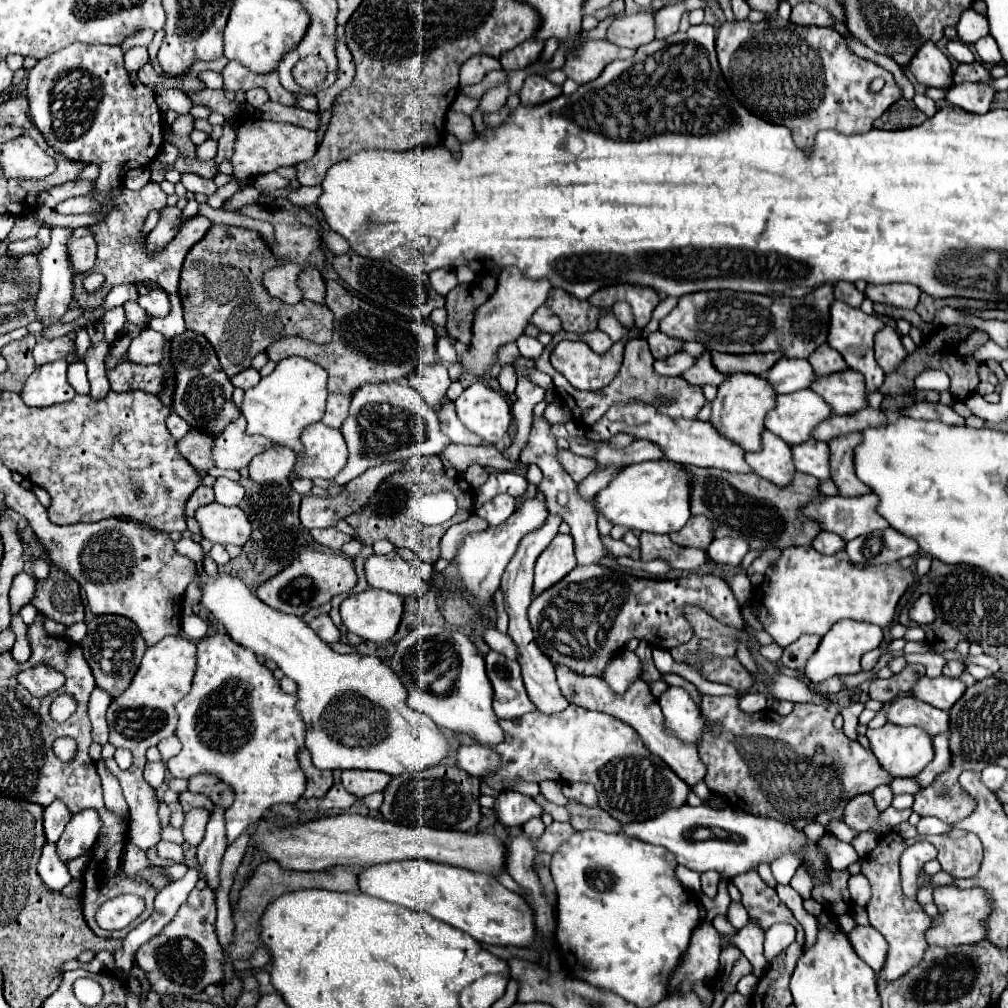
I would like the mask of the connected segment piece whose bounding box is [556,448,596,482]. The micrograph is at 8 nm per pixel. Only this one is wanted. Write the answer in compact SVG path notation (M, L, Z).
M558 448L556 458L558 458L558 462L562 464L562 468L572 476L574 482L584 480L592 470L596 470L596 462L594 462L592 458L576 456L576 454L570 452L570 450L562 450L562 448Z

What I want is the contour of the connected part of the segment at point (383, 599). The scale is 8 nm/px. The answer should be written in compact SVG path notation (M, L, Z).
M368 588L368 590L360 592L360 594L350 594L348 598L344 598L340 602L340 618L342 618L344 628L348 632L360 636L362 640L388 642L396 634L396 628L400 624L402 610L404 610L402 602L404 600L398 594L392 594L392 592L386 592L386 590Z

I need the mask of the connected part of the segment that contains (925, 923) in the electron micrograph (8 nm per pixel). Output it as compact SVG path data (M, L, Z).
M886 832L886 836L880 836L878 846L870 854L866 854L864 860L862 860L862 874L872 884L872 898L866 904L866 910L868 910L868 916L870 916L870 924L888 942L886 962L884 962L880 974L878 974L878 980L896 980L896 978L904 976L912 966L916 966L922 960L922 954L928 948L928 944L924 940L924 932L928 930L932 918L924 914L922 906L914 898L908 898L902 892L900 870L898 870L898 858L900 858L900 854L904 852L904 848L912 846L914 842L916 842L914 838L904 840L896 832L892 832L892 834Z

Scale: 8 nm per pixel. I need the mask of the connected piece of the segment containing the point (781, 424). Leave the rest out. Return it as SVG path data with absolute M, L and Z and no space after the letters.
M812 390L778 394L776 404L766 416L766 428L794 446L810 438L812 428L832 414L830 406Z

